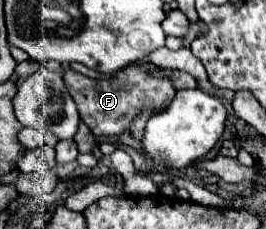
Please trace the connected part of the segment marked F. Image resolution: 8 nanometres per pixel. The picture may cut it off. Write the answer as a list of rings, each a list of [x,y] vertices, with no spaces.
[[[151,64],[127,66],[119,74],[115,74],[115,78],[111,78],[111,80],[93,80],[75,70],[65,72],[63,80],[65,80],[67,92],[71,94],[73,102],[77,104],[81,120],[89,126],[89,130],[97,138],[119,136],[129,130],[129,124],[141,112],[143,106],[155,106],[155,110],[159,110],[159,106],[165,100],[173,100],[175,88],[171,86],[171,82],[153,78],[149,74],[149,68],[155,68],[155,66],[151,66]]]

